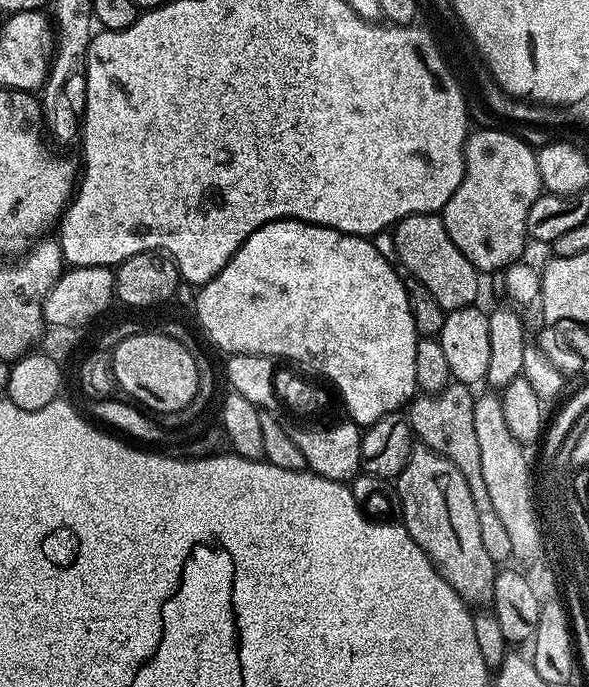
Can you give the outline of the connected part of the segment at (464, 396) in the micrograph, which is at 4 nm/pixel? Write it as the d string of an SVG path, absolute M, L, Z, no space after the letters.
M459 382L449 383L440 392L420 394L407 405L408 423L412 425L413 437L420 436L427 447L433 448L439 456L444 456L466 478L466 486L470 486L470 498L474 498L474 510L478 510L478 526L482 530L482 542L486 546L486 554L497 562L503 562L512 556L510 537L506 526L498 519L494 506L490 502L490 494L486 490L486 481L482 478L482 450L478 450L478 437L474 430L474 402L476 396L469 385Z

